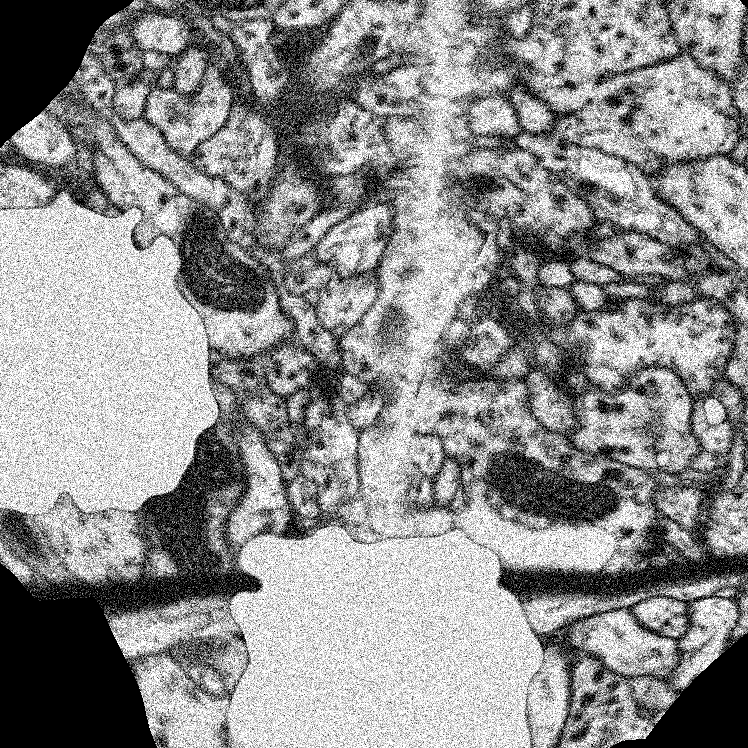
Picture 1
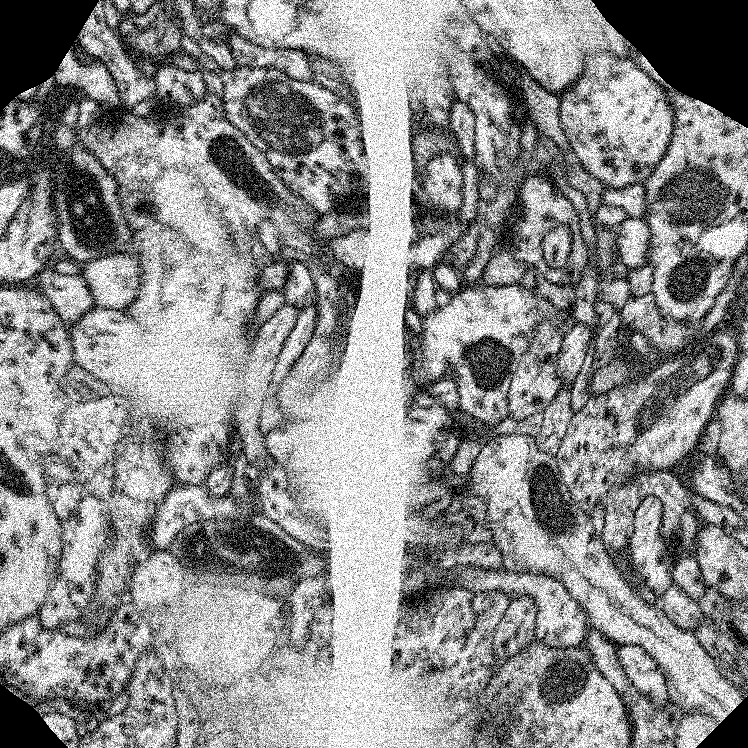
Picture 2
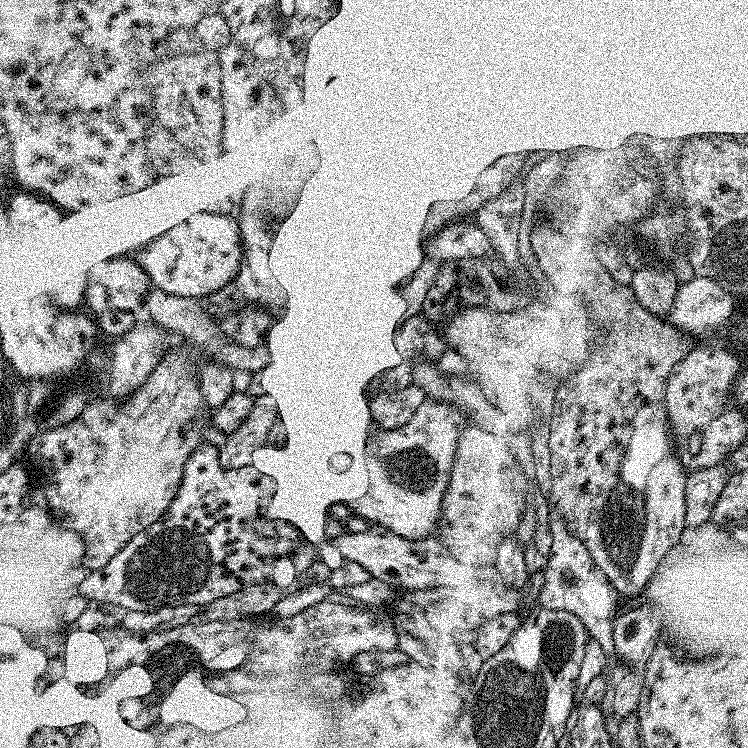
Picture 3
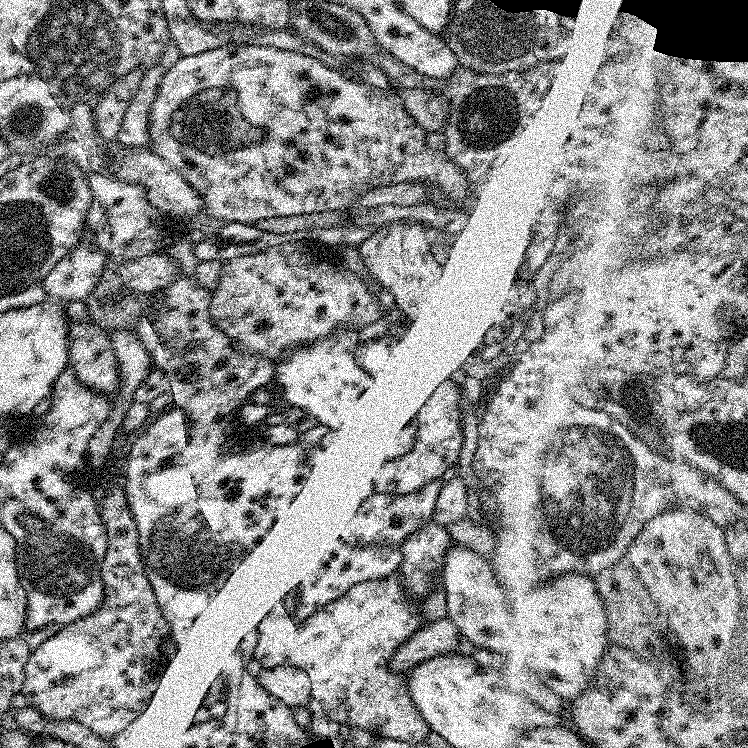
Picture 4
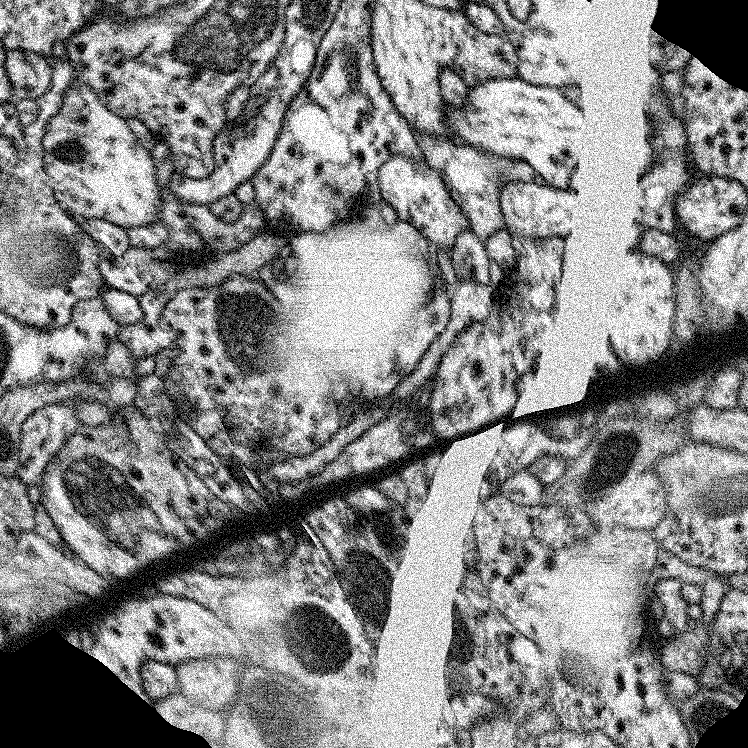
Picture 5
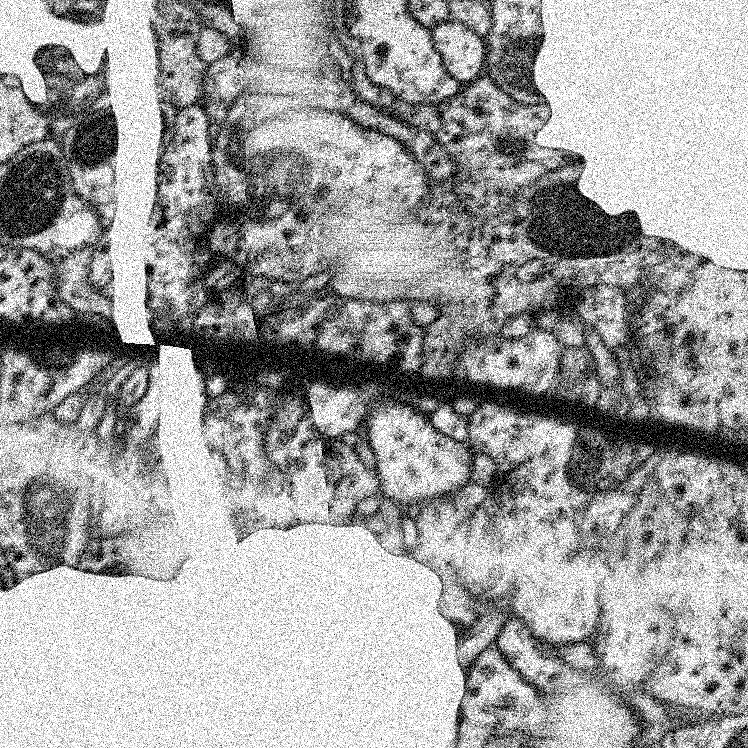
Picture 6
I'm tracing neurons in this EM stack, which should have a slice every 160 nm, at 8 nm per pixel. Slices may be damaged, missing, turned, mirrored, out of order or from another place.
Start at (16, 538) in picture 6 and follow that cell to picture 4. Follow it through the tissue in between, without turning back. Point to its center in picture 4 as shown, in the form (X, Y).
(33, 493)

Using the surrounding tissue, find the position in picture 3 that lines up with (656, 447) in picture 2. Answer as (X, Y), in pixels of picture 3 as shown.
(650, 500)

